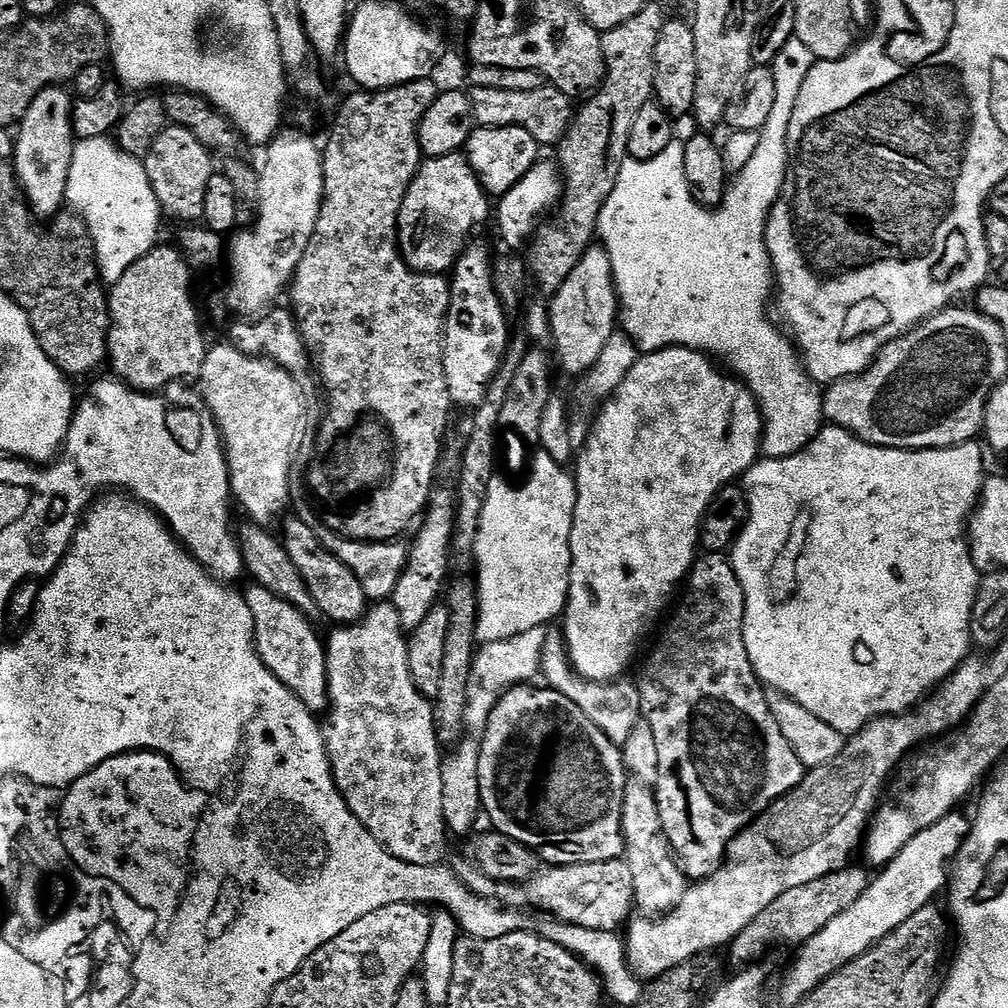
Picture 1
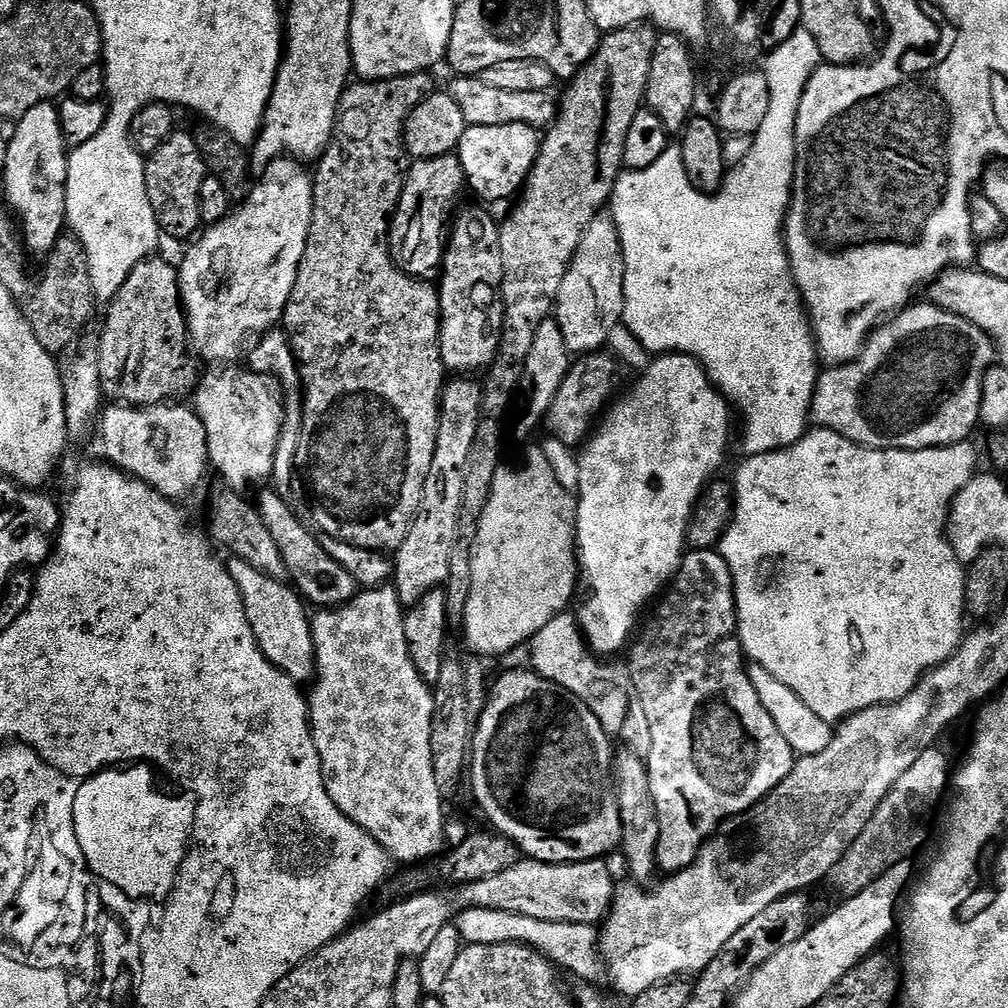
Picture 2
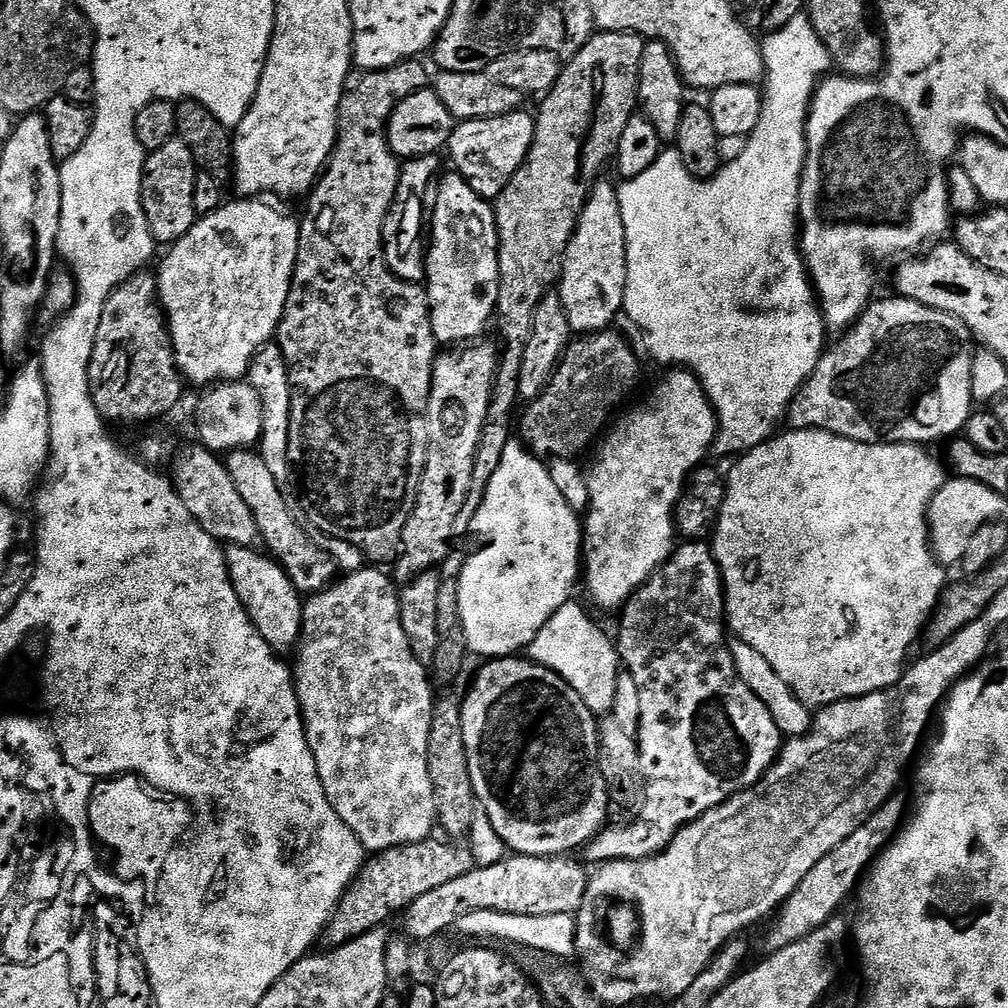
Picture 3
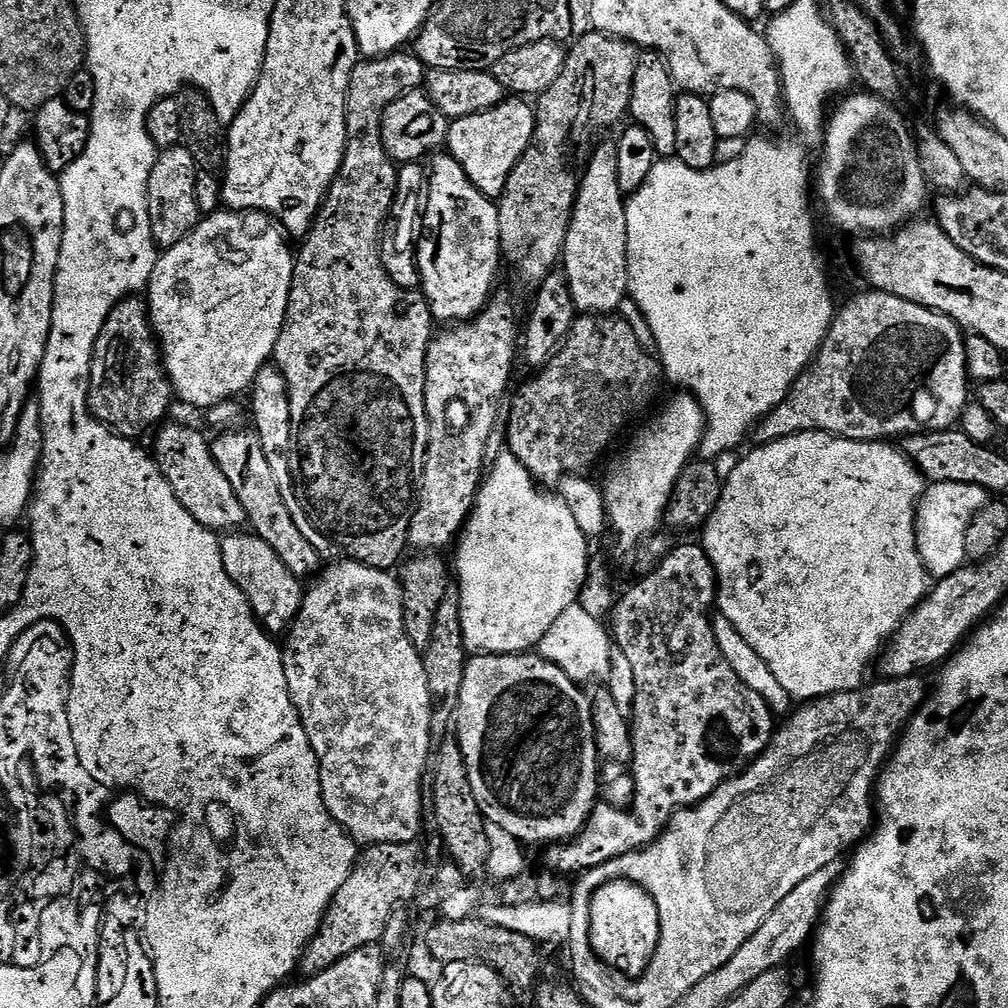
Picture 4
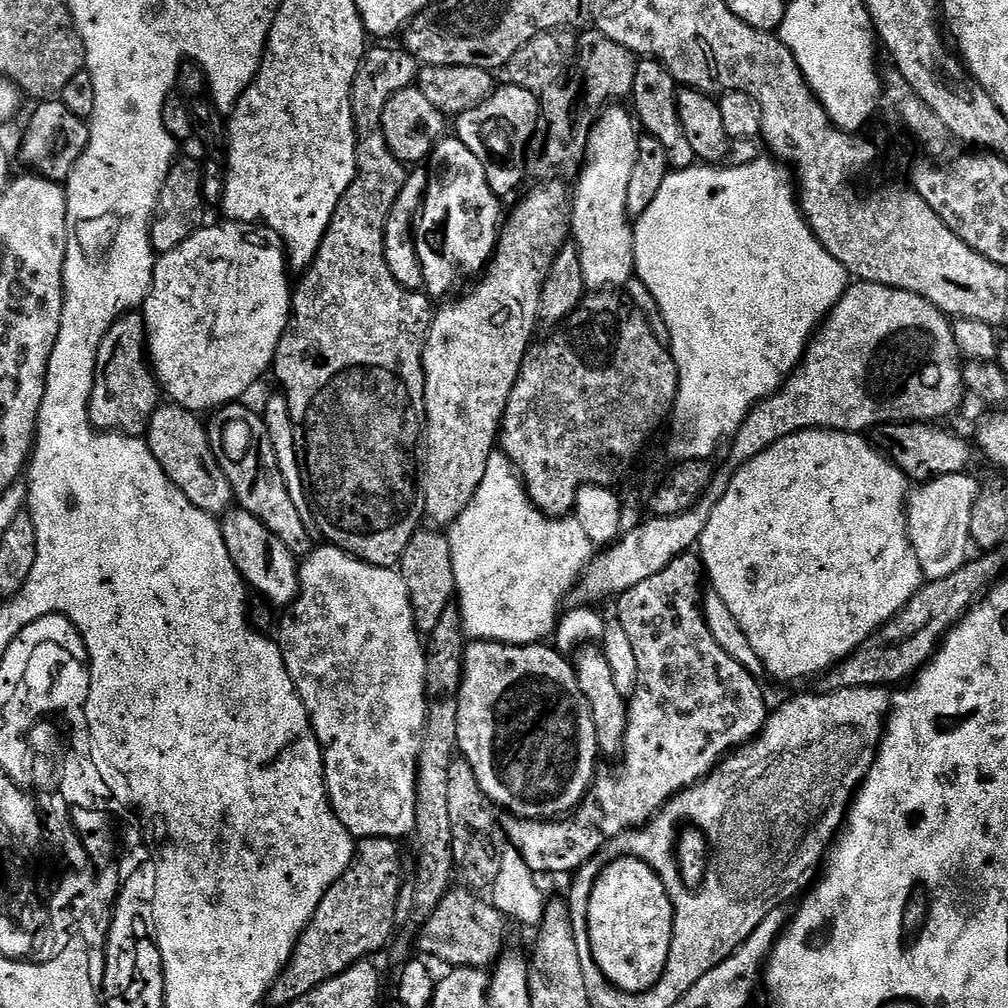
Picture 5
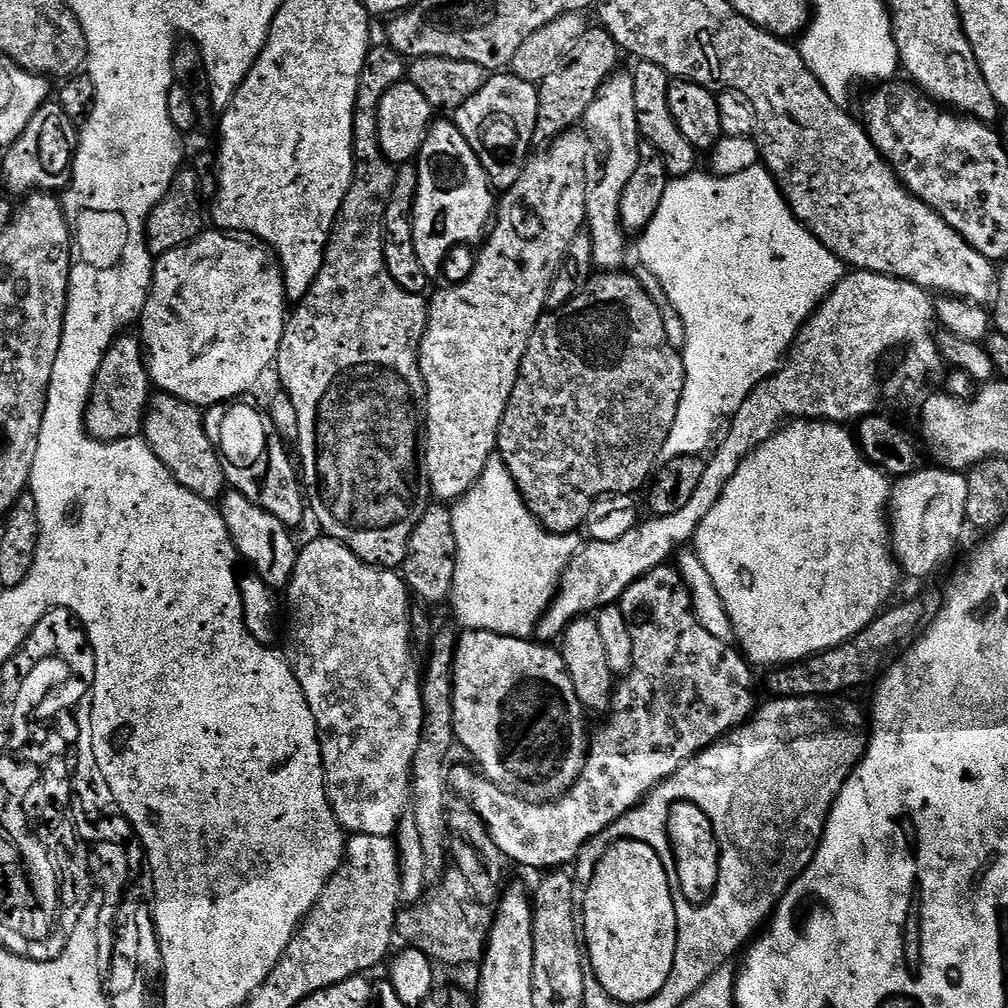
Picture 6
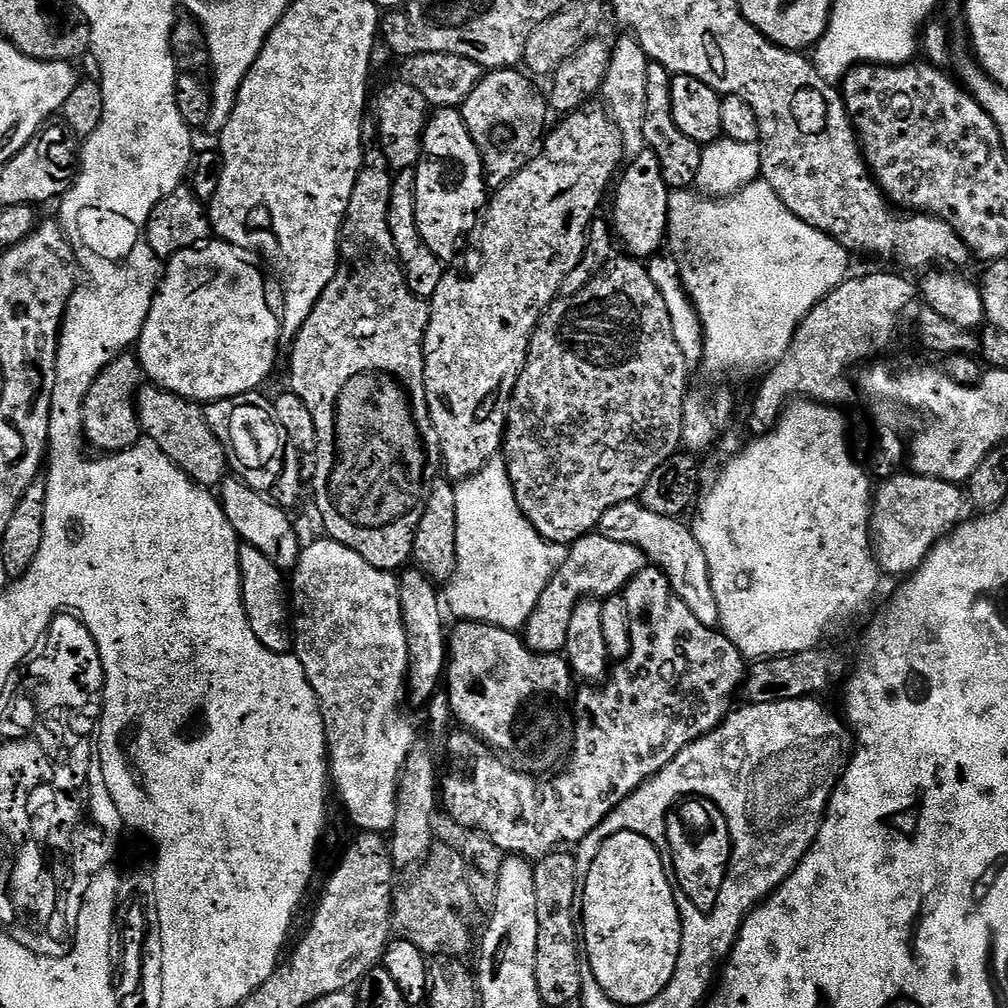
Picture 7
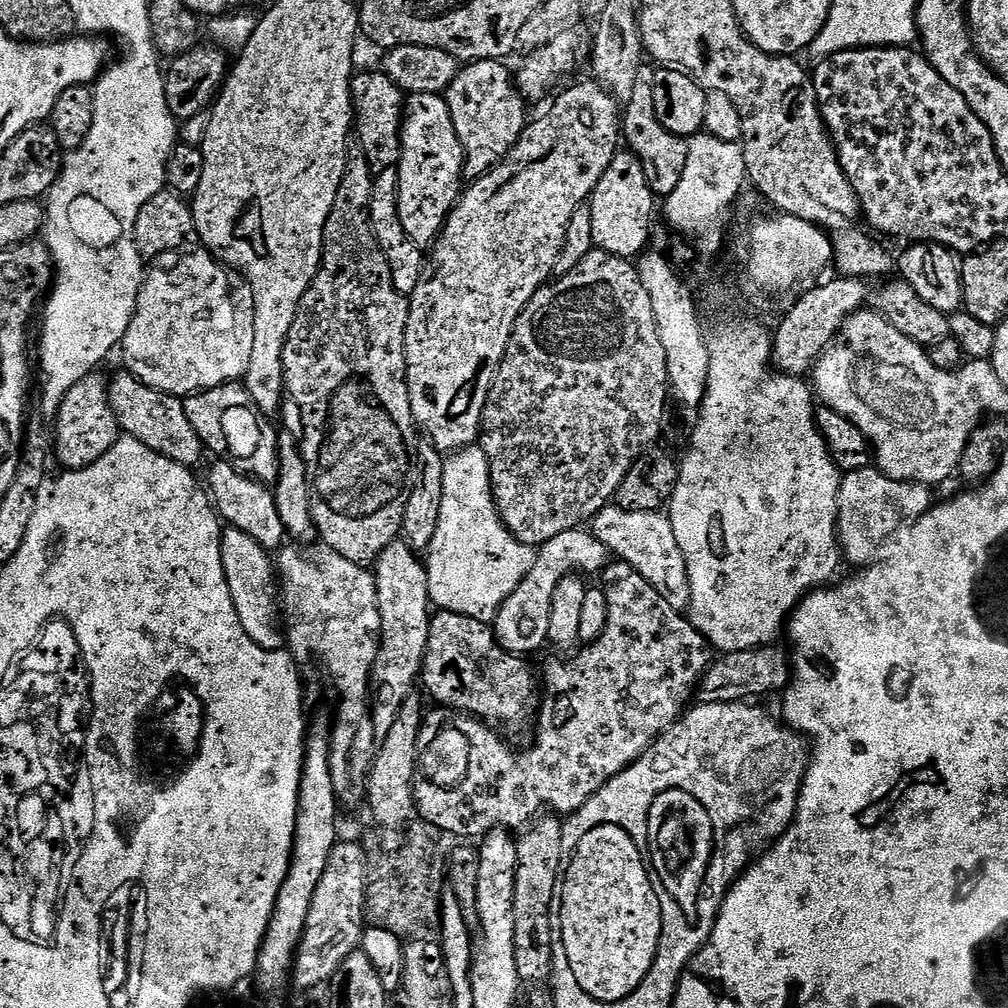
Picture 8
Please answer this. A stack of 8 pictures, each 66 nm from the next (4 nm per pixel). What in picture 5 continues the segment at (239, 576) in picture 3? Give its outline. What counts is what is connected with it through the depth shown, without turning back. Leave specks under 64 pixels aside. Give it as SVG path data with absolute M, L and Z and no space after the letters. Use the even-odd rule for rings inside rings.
M232 510L223 517L220 529L230 550L230 558L240 571L240 578L249 589L260 596L265 596L272 604L291 605L300 593L298 560L292 551L254 514L243 510Z

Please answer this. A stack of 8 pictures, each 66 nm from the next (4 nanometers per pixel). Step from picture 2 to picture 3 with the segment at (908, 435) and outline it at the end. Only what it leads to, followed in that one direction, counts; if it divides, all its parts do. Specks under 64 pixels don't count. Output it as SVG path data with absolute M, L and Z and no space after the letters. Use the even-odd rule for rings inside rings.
M877 299L870 304L859 320L843 333L844 341L833 352L832 349L825 351L824 355L820 357L819 366L816 367L810 379L804 383L804 387L800 389L799 395L793 400L792 407L788 411L786 420L793 429L820 428L824 432L838 434L842 438L850 438L854 442L863 444L919 444L921 446L932 446L935 440L946 439L945 441L947 441L965 431L967 422L974 413L972 395L974 394L974 366L977 349L972 348L974 337L971 330L961 320L950 314L927 308L913 300L895 299Z

